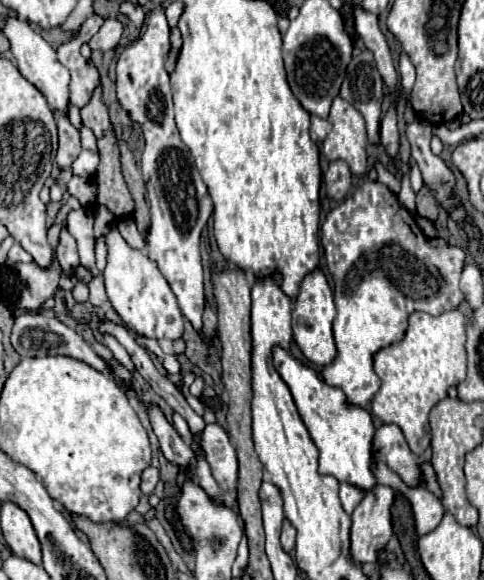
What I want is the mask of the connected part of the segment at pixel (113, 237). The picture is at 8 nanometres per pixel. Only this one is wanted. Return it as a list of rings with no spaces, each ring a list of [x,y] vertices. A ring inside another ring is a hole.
[[[113,227],[107,233],[105,245],[107,245],[107,267],[103,271],[105,289],[113,309],[119,313],[123,323],[145,337],[171,341],[179,339],[183,335],[183,313],[177,305],[177,299],[167,279],[161,275],[155,261],[151,261],[139,249],[129,247],[117,227]]]

